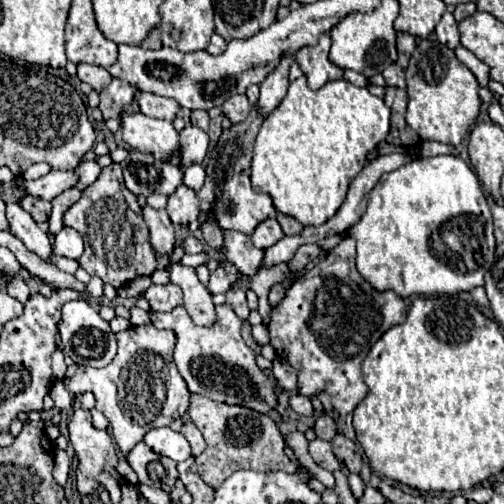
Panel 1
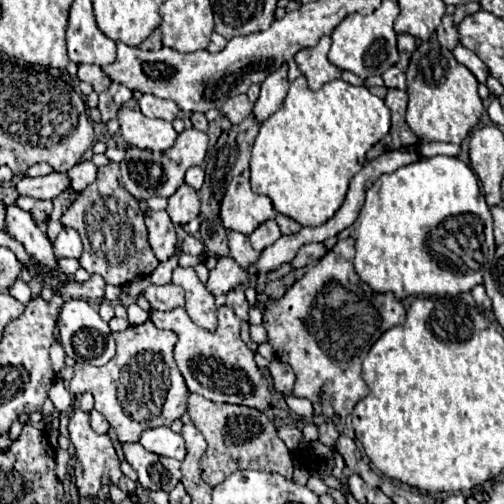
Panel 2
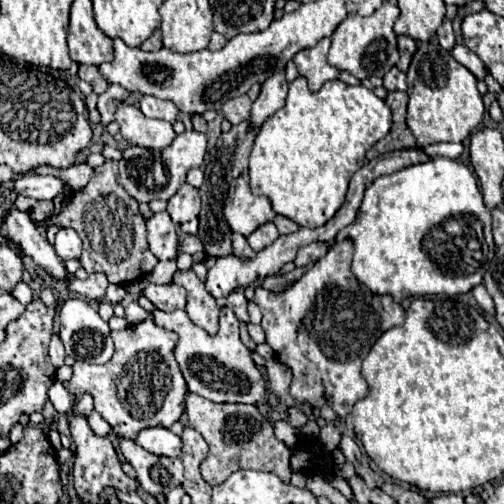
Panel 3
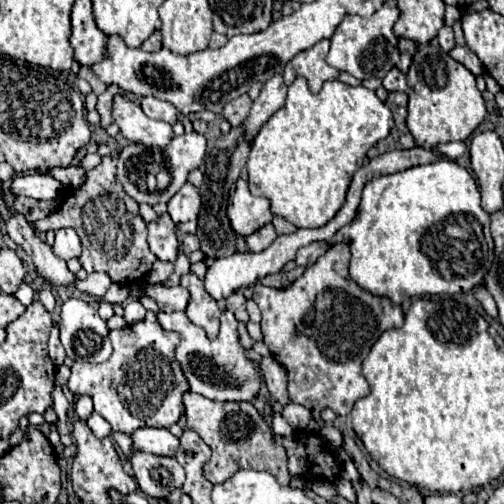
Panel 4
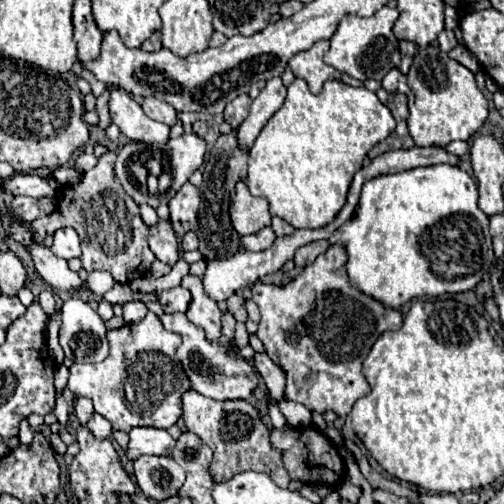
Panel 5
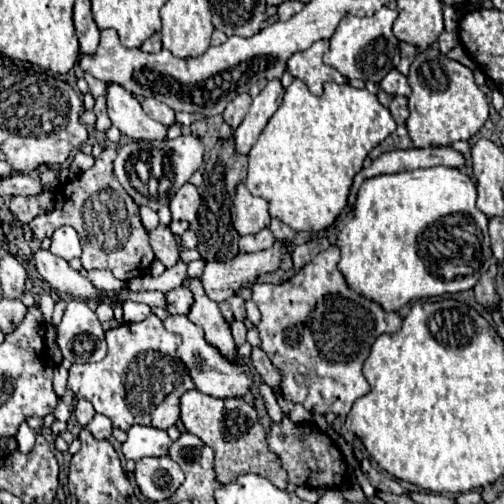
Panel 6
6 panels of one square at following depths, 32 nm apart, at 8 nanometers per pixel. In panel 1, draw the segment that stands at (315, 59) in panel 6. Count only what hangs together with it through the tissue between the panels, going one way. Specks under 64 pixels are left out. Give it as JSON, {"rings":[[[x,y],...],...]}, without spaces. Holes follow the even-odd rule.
{"rings":[[[322,34],[316,46],[304,46],[294,54],[312,90],[322,88],[326,82],[342,78],[342,70],[328,60],[328,50],[330,50],[330,36]]]}

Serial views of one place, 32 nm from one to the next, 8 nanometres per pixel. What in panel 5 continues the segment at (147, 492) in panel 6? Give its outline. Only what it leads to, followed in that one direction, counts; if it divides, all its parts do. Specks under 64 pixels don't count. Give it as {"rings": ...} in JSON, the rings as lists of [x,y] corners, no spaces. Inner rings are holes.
{"rings":[[[140,456],[134,460],[134,478],[144,496],[166,500],[184,484],[184,470],[170,456]]]}

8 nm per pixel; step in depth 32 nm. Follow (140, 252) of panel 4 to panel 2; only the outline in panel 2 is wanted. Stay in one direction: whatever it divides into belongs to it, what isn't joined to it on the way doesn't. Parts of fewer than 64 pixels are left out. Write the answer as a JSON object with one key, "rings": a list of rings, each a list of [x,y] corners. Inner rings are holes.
{"rings":[[[108,162],[106,166],[98,168],[96,180],[78,194],[78,198],[62,214],[60,222],[62,226],[74,228],[84,242],[80,266],[88,274],[100,274],[108,284],[124,286],[138,276],[148,276],[158,266],[158,260],[148,244],[144,214],[140,212],[138,202],[124,192],[118,178],[118,162]]]}

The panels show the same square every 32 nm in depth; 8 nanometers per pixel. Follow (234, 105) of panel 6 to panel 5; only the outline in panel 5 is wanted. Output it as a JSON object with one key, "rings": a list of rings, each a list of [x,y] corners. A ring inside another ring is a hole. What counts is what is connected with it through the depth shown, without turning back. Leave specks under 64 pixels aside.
{"rings":[[[240,94],[238,98],[234,98],[226,110],[224,110],[224,120],[232,126],[232,128],[238,128],[242,124],[242,120],[248,116],[250,112],[250,104],[252,104],[252,98],[248,94]]]}

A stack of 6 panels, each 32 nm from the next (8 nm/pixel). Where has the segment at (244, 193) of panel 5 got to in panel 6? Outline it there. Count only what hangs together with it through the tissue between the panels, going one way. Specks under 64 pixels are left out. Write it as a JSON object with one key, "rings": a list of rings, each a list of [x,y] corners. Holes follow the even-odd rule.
{"rings":[[[238,184],[232,202],[232,224],[238,234],[256,234],[268,228],[268,202],[264,198],[252,196],[244,184]]]}

